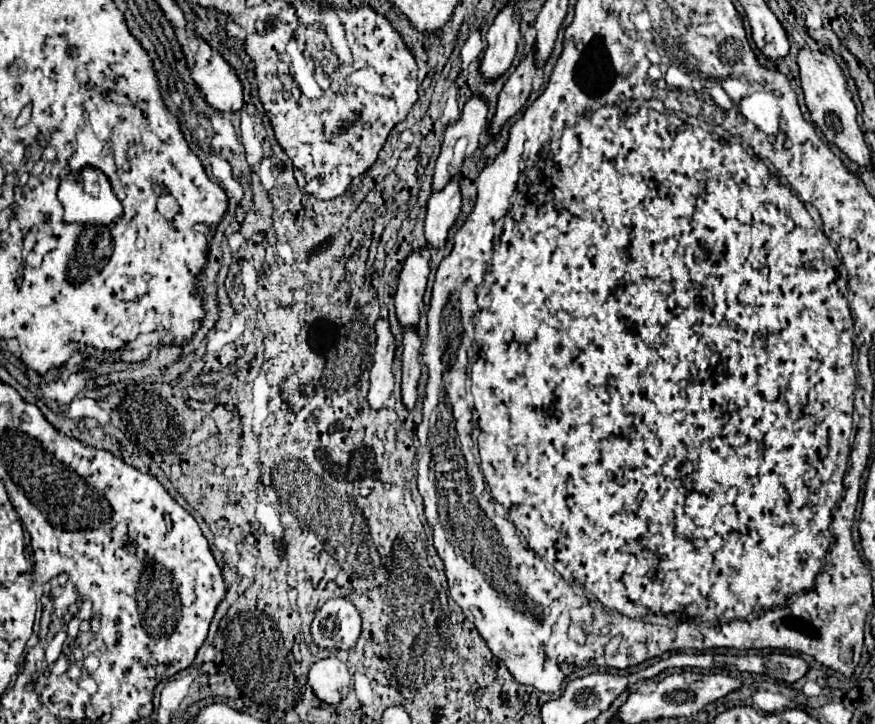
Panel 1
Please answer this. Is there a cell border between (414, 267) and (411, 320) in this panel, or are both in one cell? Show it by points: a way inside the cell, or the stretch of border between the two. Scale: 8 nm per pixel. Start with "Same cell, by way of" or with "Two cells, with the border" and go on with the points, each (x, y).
Same cell, by way of (411, 308)

